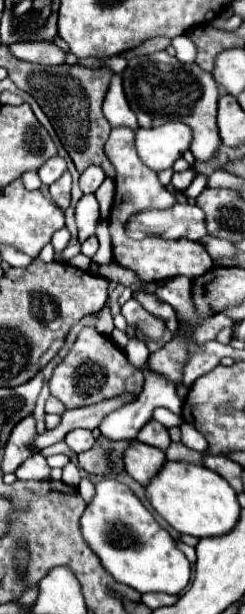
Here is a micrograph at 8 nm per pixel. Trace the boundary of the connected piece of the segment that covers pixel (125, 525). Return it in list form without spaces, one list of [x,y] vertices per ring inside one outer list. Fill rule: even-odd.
[[[115,479],[99,481],[91,503],[81,515],[79,527],[83,539],[115,581],[129,585],[139,593],[155,591],[179,595],[187,587],[191,579],[191,565],[187,557],[177,549],[177,541],[161,529],[155,517],[125,483]]]

